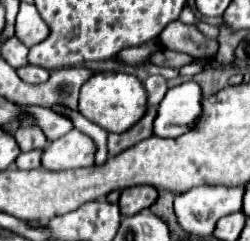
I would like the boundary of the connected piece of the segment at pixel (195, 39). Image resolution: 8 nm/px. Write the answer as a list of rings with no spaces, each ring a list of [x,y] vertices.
[[[174,20],[172,24],[168,24],[166,30],[162,30],[162,34],[158,36],[158,40],[160,40],[162,48],[184,52],[194,58],[196,56],[214,56],[218,50],[216,40],[206,40],[204,34],[200,34],[196,30],[196,26],[182,24],[180,20]]]

